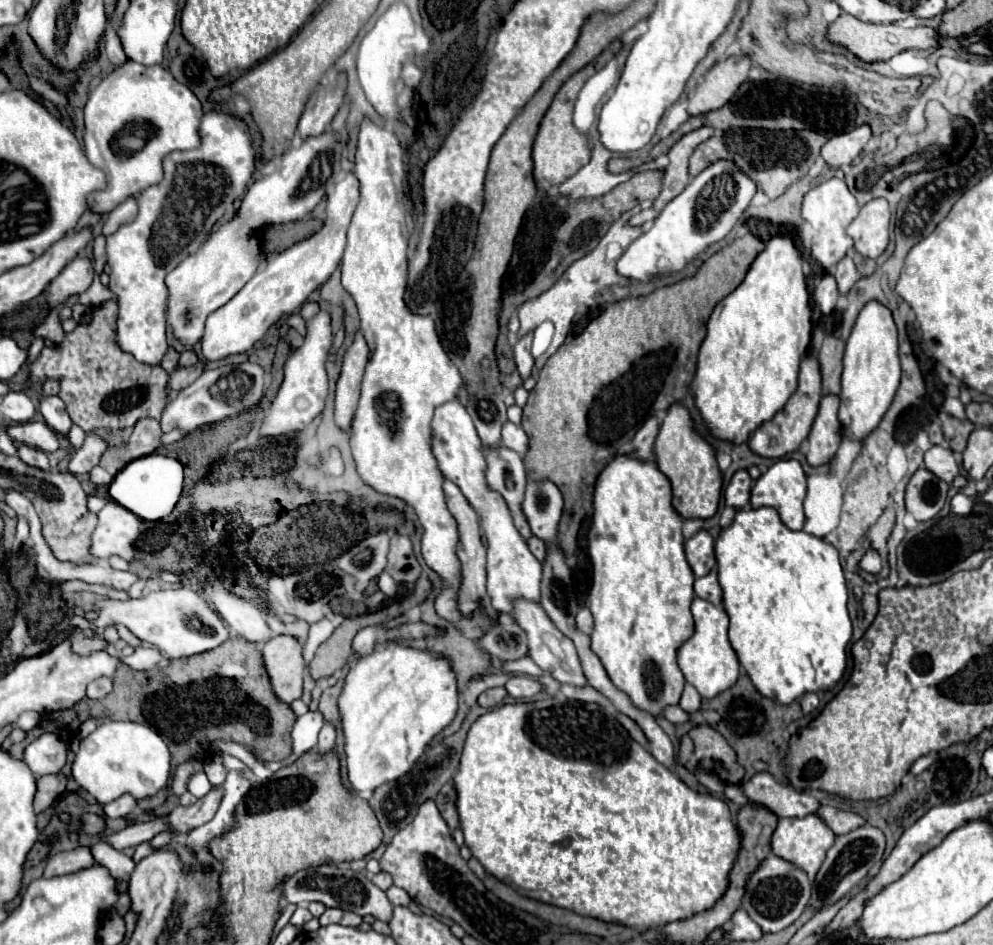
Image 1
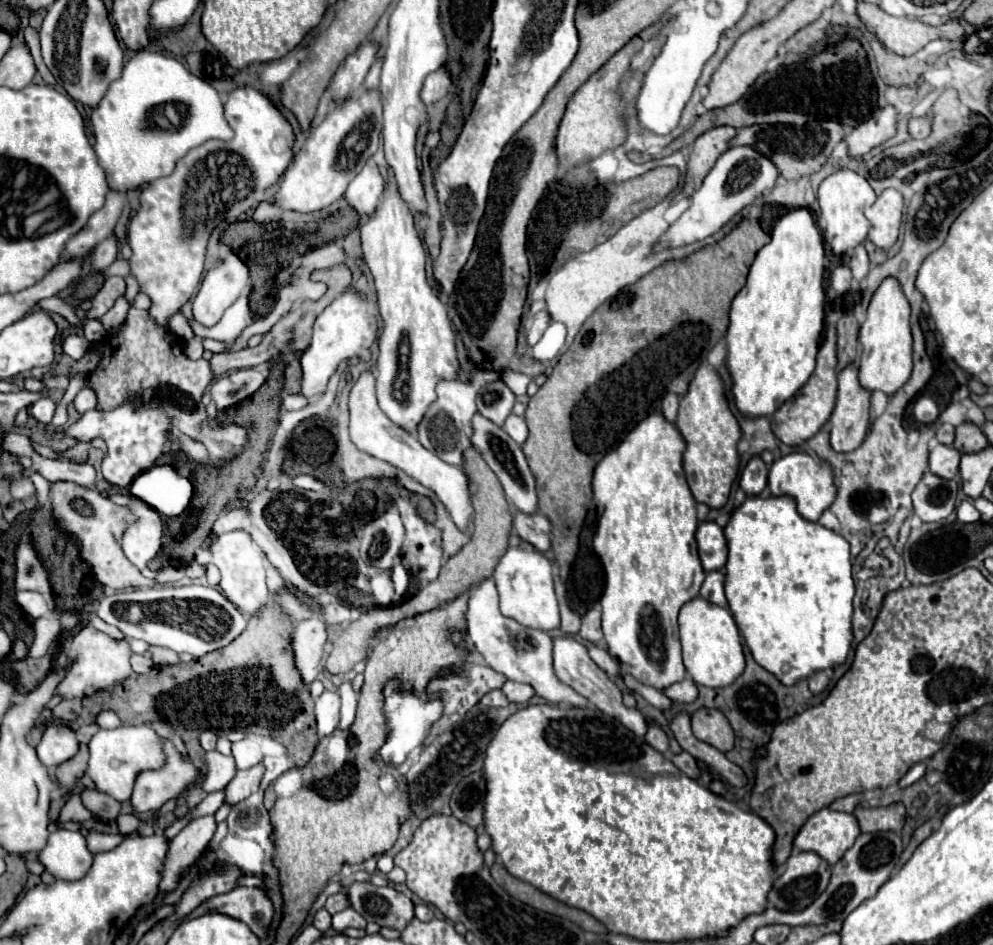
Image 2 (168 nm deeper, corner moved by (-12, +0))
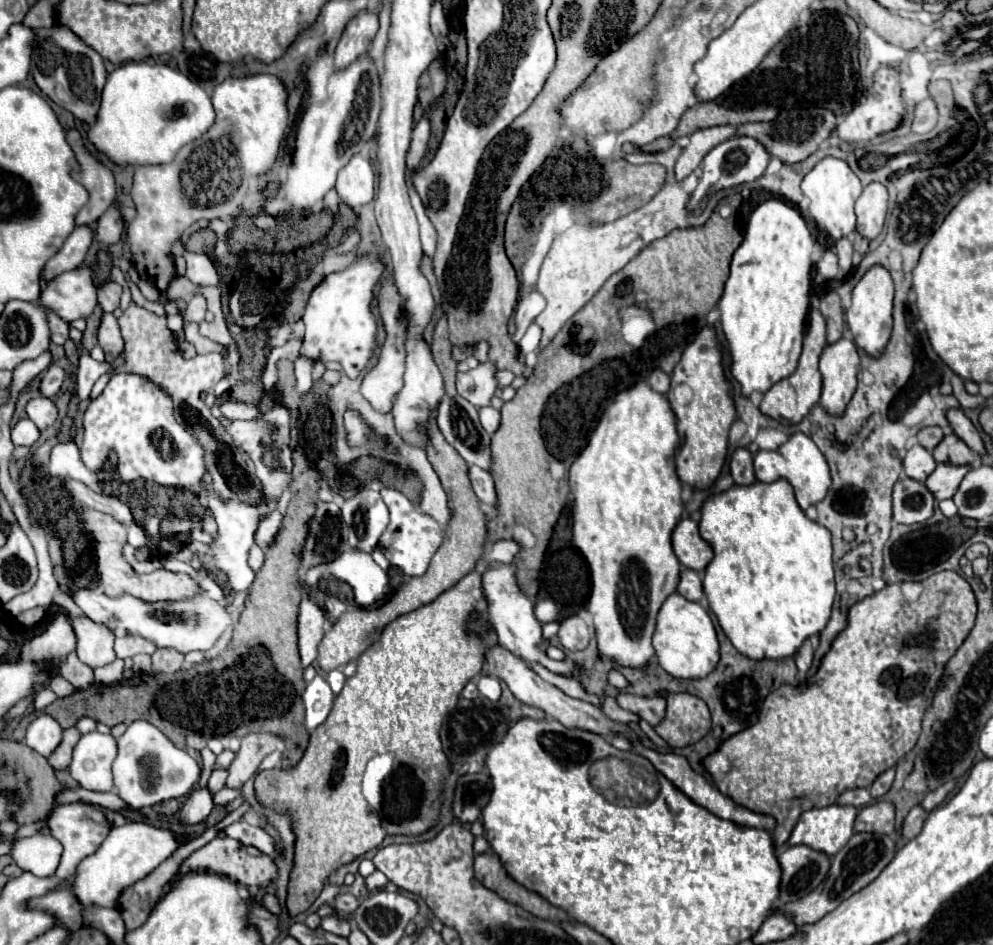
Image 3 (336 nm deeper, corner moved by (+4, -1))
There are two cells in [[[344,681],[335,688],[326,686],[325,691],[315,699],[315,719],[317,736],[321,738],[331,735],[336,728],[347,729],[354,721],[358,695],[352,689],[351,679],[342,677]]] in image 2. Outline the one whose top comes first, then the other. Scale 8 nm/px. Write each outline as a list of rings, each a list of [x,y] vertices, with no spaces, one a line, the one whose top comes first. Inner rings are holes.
[[[344,676],[342,679],[344,679],[344,681],[340,683],[340,686],[336,685],[335,687],[339,691],[341,698],[341,718],[338,728],[347,729],[347,727],[350,727],[354,721],[359,693],[356,693],[356,691],[352,689],[350,677]]]
[[[326,686],[325,691],[315,699],[315,719],[317,736],[331,735],[338,728],[340,721],[341,698],[336,688]]]

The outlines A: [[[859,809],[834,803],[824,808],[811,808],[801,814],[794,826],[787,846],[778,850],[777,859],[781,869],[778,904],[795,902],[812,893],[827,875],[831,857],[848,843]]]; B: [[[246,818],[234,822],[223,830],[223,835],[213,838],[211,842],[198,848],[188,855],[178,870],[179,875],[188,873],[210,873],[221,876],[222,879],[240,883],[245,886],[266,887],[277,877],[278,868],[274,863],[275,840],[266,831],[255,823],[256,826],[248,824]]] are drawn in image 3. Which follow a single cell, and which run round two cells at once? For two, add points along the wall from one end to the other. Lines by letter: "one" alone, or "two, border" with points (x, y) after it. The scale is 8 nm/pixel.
A: two, border (787, 846), (804, 844), (830, 857)
B: two, border (223, 835), (237, 839), (246, 845), (256, 847), (272, 856)

